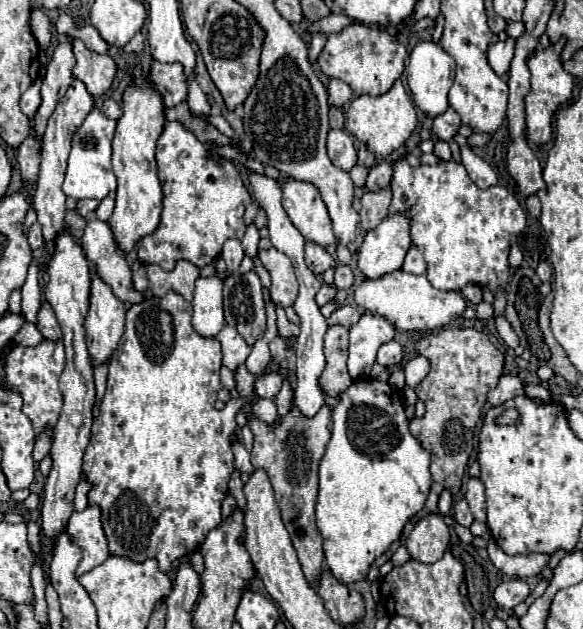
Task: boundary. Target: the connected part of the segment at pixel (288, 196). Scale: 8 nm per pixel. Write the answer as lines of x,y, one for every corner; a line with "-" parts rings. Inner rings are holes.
290,180
288,184
284,184
282,206
292,224
306,240
322,248
336,244
328,210
314,184
298,180

